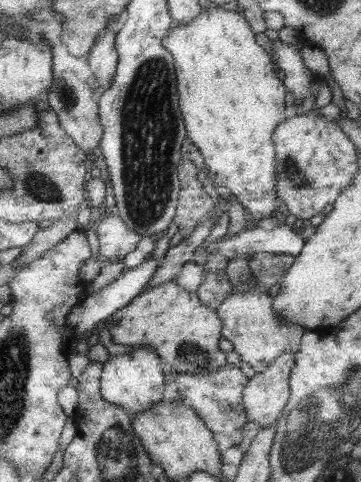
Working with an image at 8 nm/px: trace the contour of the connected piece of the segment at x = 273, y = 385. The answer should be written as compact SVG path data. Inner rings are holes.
M284 353L276 358L273 364L264 372L256 373L252 378L248 379L248 384L241 394L244 399L244 407L246 418L250 421L257 422L260 427L266 425L274 425L282 409L289 402L290 386L289 376L294 365L294 353Z

